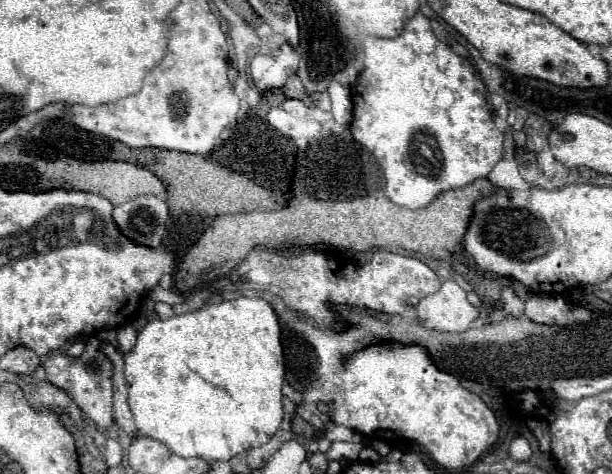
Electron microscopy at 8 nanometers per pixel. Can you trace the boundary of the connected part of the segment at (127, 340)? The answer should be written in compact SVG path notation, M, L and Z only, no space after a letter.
M124 325L118 329L116 333L116 339L118 339L118 349L120 351L128 351L132 345L134 345L134 339L136 339L136 329L132 325Z

